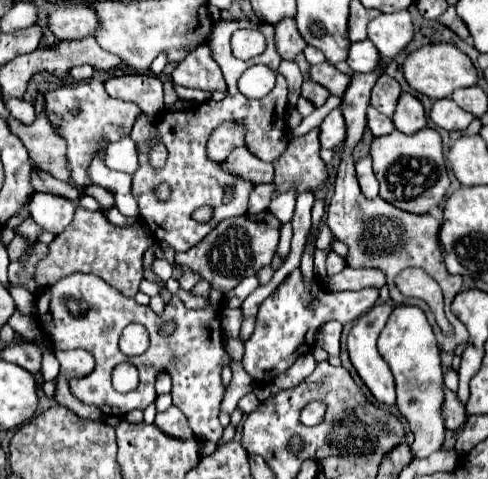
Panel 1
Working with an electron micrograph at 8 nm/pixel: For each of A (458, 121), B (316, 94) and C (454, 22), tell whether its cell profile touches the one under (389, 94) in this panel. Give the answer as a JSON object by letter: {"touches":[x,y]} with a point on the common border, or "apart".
{"A":"apart","B":"apart","C":"apart"}

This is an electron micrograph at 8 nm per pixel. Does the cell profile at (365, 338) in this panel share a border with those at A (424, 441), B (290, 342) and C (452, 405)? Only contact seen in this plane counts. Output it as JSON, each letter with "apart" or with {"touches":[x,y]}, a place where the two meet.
{"A":{"touches":[383,358]},"B":{"touches":[366,311]},"C":"apart"}

